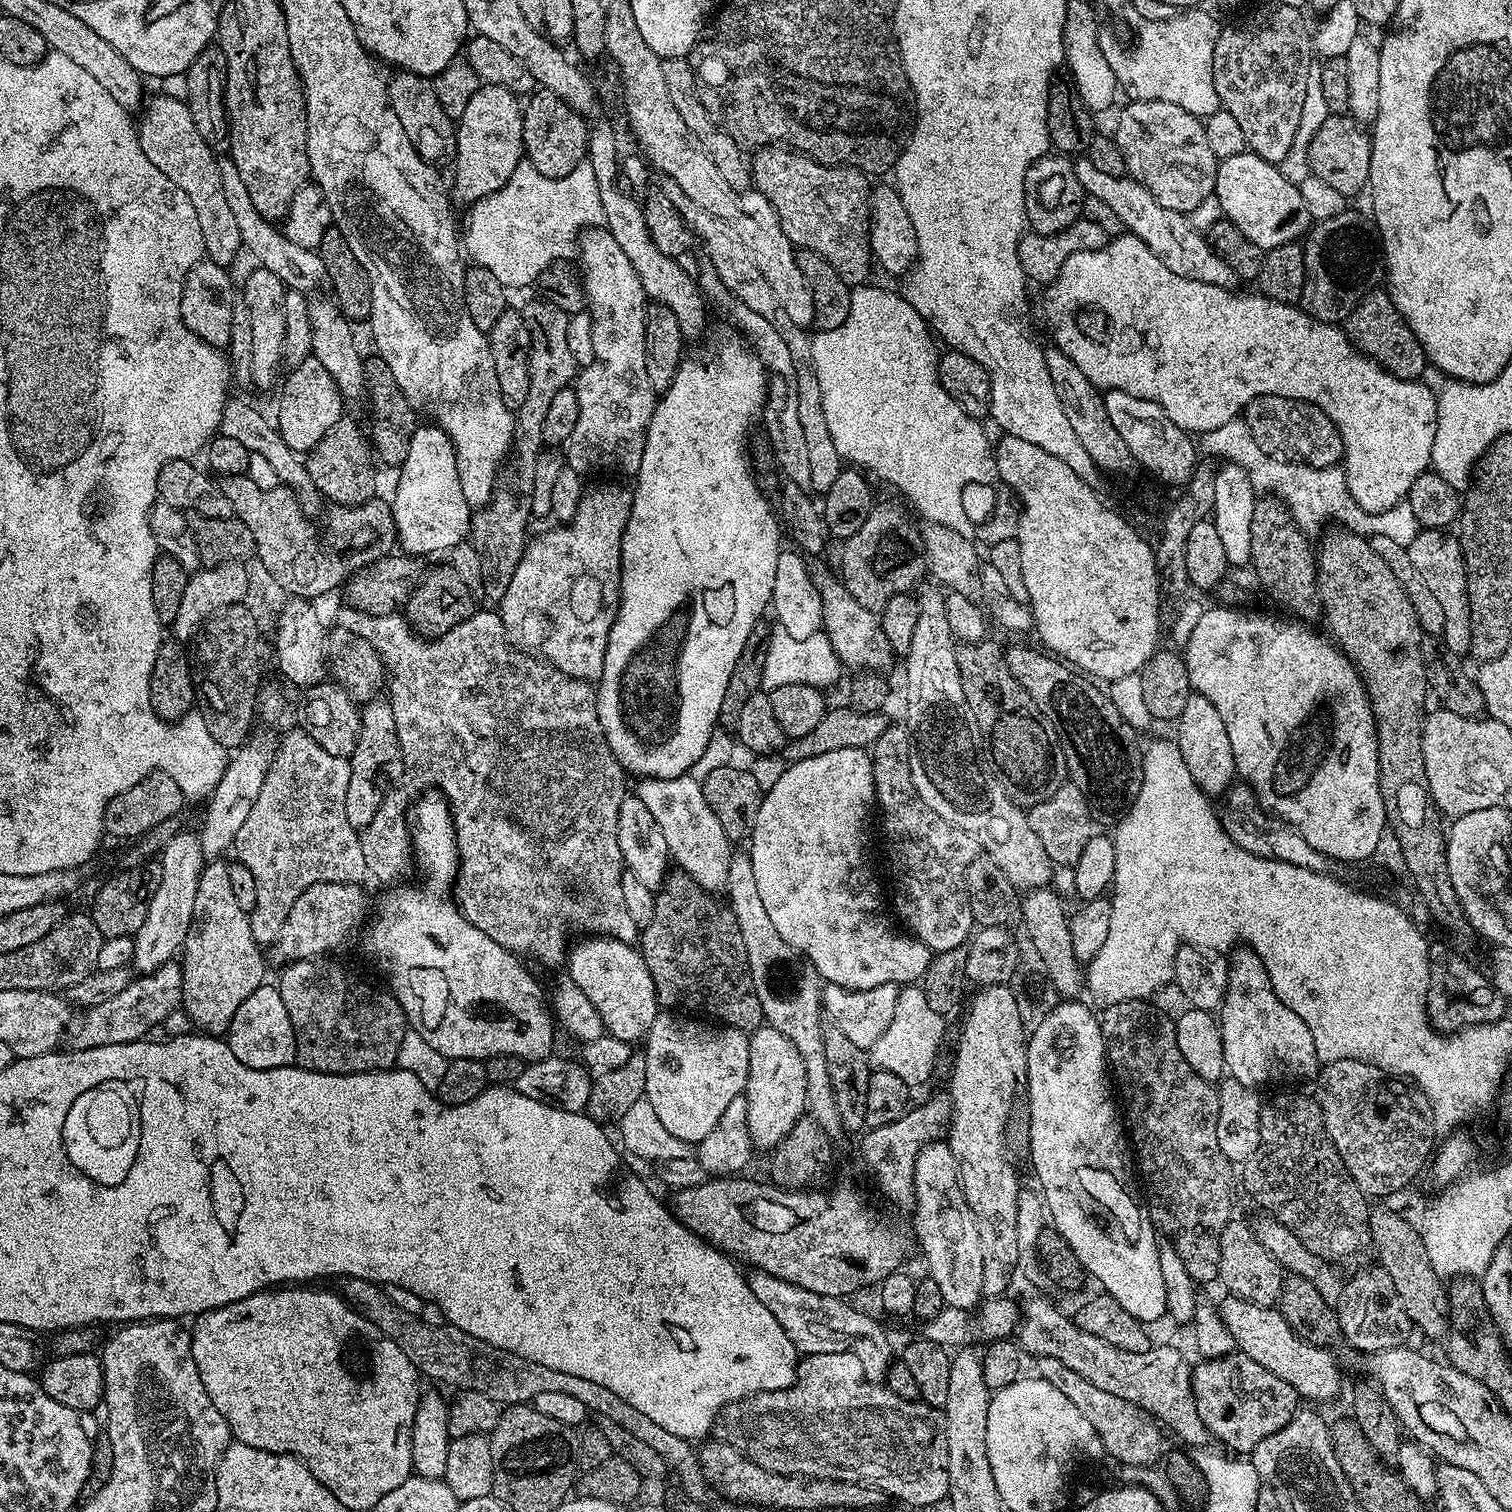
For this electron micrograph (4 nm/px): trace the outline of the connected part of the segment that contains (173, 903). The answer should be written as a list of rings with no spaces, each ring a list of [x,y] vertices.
[[[182,830],[177,836],[170,838],[163,852],[159,853],[158,863],[158,890],[154,890],[154,898],[150,898],[150,911],[146,913],[146,922],[142,922],[134,937],[131,967],[140,974],[158,970],[184,947],[184,939],[194,918],[194,894],[198,890],[198,878],[206,863],[199,835],[195,831]]]

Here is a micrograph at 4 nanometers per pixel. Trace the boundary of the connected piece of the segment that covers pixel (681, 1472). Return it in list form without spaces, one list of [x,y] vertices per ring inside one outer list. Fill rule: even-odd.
[[[346,1276],[339,1281],[339,1284],[339,1295],[343,1296],[345,1301],[355,1308],[361,1316],[374,1322],[374,1326],[378,1326],[382,1330],[382,1334],[386,1334],[386,1338],[390,1338],[390,1342],[394,1342],[394,1346],[398,1346],[398,1350],[402,1350],[402,1354],[406,1354],[406,1358],[410,1358],[410,1362],[414,1362],[416,1371],[421,1377],[429,1376],[432,1380],[453,1384],[453,1389],[456,1390],[486,1394],[486,1398],[490,1398],[501,1406],[528,1404],[538,1394],[543,1393],[571,1394],[574,1398],[578,1398],[578,1402],[582,1402],[582,1406],[588,1408],[589,1413],[595,1414],[599,1418],[610,1418],[610,1422],[618,1422],[618,1426],[622,1426],[622,1430],[630,1430],[630,1434],[634,1434],[634,1438],[646,1442],[646,1446],[650,1446],[656,1454],[664,1459],[670,1472],[676,1475],[675,1483],[687,1496],[694,1498],[694,1502],[708,1504],[711,1501],[711,1496],[714,1496],[712,1485],[702,1474],[700,1458],[693,1441],[678,1438],[678,1434],[670,1434],[670,1430],[658,1426],[658,1422],[653,1422],[647,1414],[642,1414],[634,1406],[629,1406],[623,1398],[618,1398],[618,1394],[606,1390],[606,1386],[598,1386],[598,1382],[577,1378],[575,1374],[562,1374],[562,1370],[550,1370],[550,1366],[541,1366],[538,1362],[529,1362],[526,1358],[518,1358],[518,1354],[498,1350],[498,1346],[490,1346],[490,1342],[482,1342],[482,1338],[474,1338],[474,1334],[466,1334],[466,1330],[458,1330],[453,1324],[445,1322],[442,1326],[430,1326],[430,1322],[410,1314],[410,1310],[402,1310],[402,1306],[398,1306],[398,1302],[391,1300],[381,1285],[370,1282],[366,1278]]]

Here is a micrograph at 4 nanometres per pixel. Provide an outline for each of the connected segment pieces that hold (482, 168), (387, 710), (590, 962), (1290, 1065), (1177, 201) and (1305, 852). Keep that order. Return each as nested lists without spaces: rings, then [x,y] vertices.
[[[484,84],[474,94],[474,98],[470,98],[466,111],[461,114],[456,124],[456,138],[458,147],[454,157],[454,163],[456,163],[454,196],[457,201],[460,199],[464,206],[471,206],[476,201],[484,200],[490,194],[502,190],[502,186],[506,186],[506,182],[512,177],[525,155],[524,110],[521,97],[509,88],[503,88],[497,84]]]
[[[375,698],[367,701],[360,708],[360,733],[349,759],[349,766],[350,784],[346,793],[346,817],[350,826],[363,830],[370,822],[370,818],[374,818],[374,814],[378,814],[378,806],[384,804],[386,793],[389,791],[389,789],[387,790],[388,783],[398,779],[403,772],[406,772],[406,752],[398,742],[398,730],[394,726],[394,710],[387,699]]]
[[[608,937],[583,940],[586,941],[577,949],[575,947],[566,958],[567,979],[574,981],[582,994],[594,1002],[607,1035],[629,1042],[643,1041],[650,1026],[654,1026],[654,1018],[661,1011],[661,1006],[656,1000],[654,978],[650,978],[650,970],[639,947]]]
[[[1247,946],[1237,947],[1229,957],[1227,994],[1218,1009],[1223,1040],[1224,1067],[1231,1079],[1247,1088],[1261,1089],[1274,1082],[1313,1081],[1320,1061],[1310,1028],[1274,993],[1265,964]]]
[[[1133,100],[1125,105],[1116,120],[1114,139],[1124,159],[1127,175],[1146,186],[1146,190],[1150,190],[1150,194],[1154,194],[1154,198],[1158,198],[1158,202],[1166,206],[1166,210],[1190,214],[1194,206],[1200,206],[1207,196],[1213,195],[1216,191],[1218,161],[1210,148],[1209,139],[1206,138],[1205,121],[1182,110],[1182,106],[1174,106],[1174,102]]]
[[[1243,782],[1233,783],[1226,793],[1226,799],[1228,799],[1228,801],[1224,804],[1224,812],[1222,808],[1224,833],[1226,833],[1239,848],[1255,856],[1290,862],[1296,866],[1302,866],[1306,870],[1314,870],[1315,872],[1329,871],[1330,861],[1328,857],[1323,856],[1318,850],[1314,850],[1314,846],[1310,846],[1306,842],[1306,838],[1302,838],[1302,834],[1298,834],[1298,830],[1294,830],[1289,824],[1285,824],[1284,821],[1278,819],[1277,816],[1261,808],[1256,797],[1252,794],[1252,789],[1249,788],[1247,784]]]

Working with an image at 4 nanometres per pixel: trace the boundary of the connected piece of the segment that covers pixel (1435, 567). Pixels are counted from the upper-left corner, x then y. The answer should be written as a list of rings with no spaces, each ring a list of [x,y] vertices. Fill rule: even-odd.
[[[1426,528],[1417,532],[1416,537],[1406,547],[1410,554],[1410,563],[1422,582],[1434,594],[1438,606],[1442,606],[1444,630],[1442,641],[1446,648],[1458,657],[1467,657],[1470,653],[1470,602],[1468,601],[1468,575],[1464,565],[1464,555],[1459,535],[1443,528]]]

